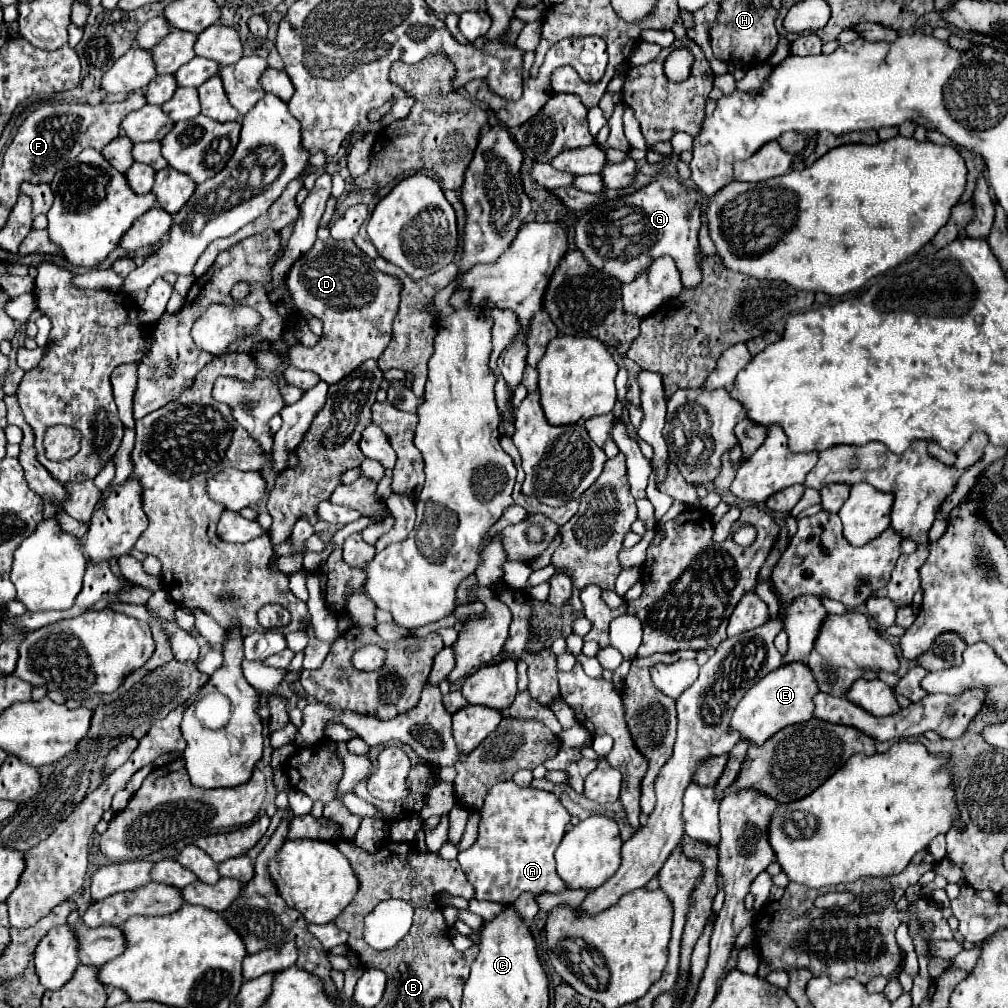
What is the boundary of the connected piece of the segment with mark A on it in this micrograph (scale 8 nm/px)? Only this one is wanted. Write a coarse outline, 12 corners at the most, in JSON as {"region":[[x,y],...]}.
{"region":[[494,784],[458,862],[476,898],[564,892],[556,794]]}

